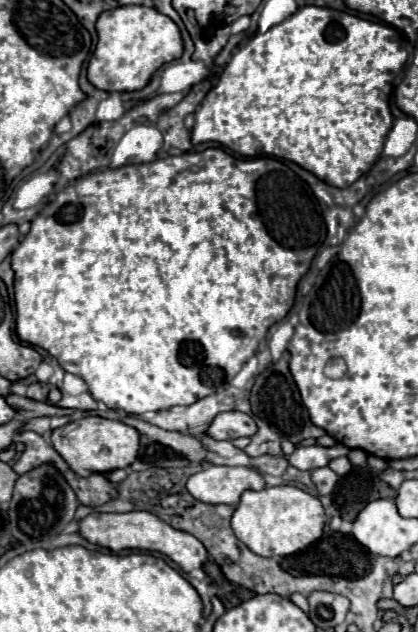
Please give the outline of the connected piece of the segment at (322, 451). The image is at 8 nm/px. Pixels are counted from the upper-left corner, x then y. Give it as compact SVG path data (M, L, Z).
M308 445L308 447L296 447L296 451L292 455L288 455L288 463L296 469L302 471L314 471L318 467L326 467L330 459L346 455L348 449L344 445L336 445L336 447L316 447L316 445Z

